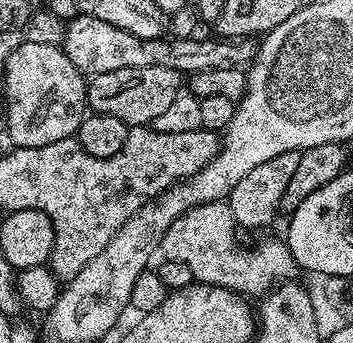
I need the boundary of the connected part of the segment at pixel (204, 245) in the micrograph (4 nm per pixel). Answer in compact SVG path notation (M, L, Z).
M226 201L194 206L169 224L163 236L161 254L166 260L177 260L189 268L195 282L224 286L244 296L262 296L276 284L296 277L297 267L286 241L267 238L248 250L235 243L237 227Z

